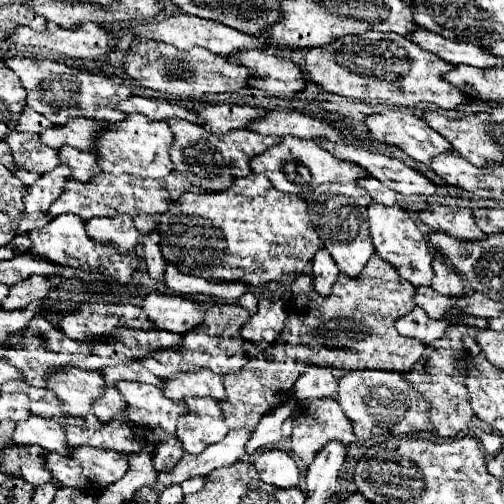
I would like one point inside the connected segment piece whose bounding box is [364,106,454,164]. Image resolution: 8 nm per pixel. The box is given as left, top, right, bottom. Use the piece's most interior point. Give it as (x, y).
(410, 133)

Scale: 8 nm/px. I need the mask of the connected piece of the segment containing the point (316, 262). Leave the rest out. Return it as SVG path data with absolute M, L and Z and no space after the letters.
M320 248L312 258L312 274L314 274L314 286L320 294L330 294L330 288L338 276L338 266L334 264L332 256L326 252L326 248Z

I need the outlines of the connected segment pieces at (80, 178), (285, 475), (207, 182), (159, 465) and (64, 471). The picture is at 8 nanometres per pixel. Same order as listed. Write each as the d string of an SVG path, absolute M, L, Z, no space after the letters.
M62 146L58 150L58 160L62 160L62 164L72 170L70 178L74 182L88 182L94 174L102 174L102 170L96 164L94 152L82 152L70 146Z
M262 450L254 458L254 466L258 470L260 480L280 486L280 488L290 488L298 486L300 480L300 470L296 462L282 450Z
M166 120L170 124L170 130L174 132L174 144L170 146L170 160L174 164L176 172L182 172L190 184L208 190L218 192L230 186L230 182L238 176L250 174L250 160L256 154L262 154L266 148L278 144L278 138L260 136L250 130L238 130L238 132L226 132L226 136L216 136L202 126L190 124L186 120Z
M178 436L156 444L156 450L154 450L156 472L170 472L182 456L184 456L184 448L182 448L182 442L178 440Z
M78 446L78 448L70 448L70 456L58 456L56 452L54 454L46 452L46 468L50 468L52 476L62 486L72 486L72 488L78 488L84 492L92 492L92 490L104 488L104 486L120 480L128 470L128 460L126 460L124 452Z

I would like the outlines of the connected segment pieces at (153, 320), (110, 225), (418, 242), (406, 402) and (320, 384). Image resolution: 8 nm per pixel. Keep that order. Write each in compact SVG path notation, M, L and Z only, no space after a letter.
M148 292L142 298L142 310L150 316L150 324L154 324L154 328L176 334L184 334L202 324L206 312L204 306L194 304L190 298L160 292Z
M114 216L114 218L90 218L84 224L86 234L106 246L114 246L120 252L132 252L138 244L138 230L132 224L132 216Z
M370 204L368 210L368 224L370 224L370 234L376 252L394 264L404 280L408 280L414 286L430 284L432 280L432 254L430 248L426 248L426 240L420 232L420 228L414 222L414 216L408 210L402 210L400 206L380 206L380 204Z
M354 370L346 372L338 380L338 404L342 406L346 418L352 422L354 436L362 446L374 446L378 442L386 442L392 436L404 436L410 432L434 432L426 410L428 402L420 396L416 388L412 388L400 372L384 372L384 370Z
M312 364L294 382L292 396L296 400L320 398L320 396L334 398L336 396L336 378L332 376L332 370L330 368L314 368L314 364Z

